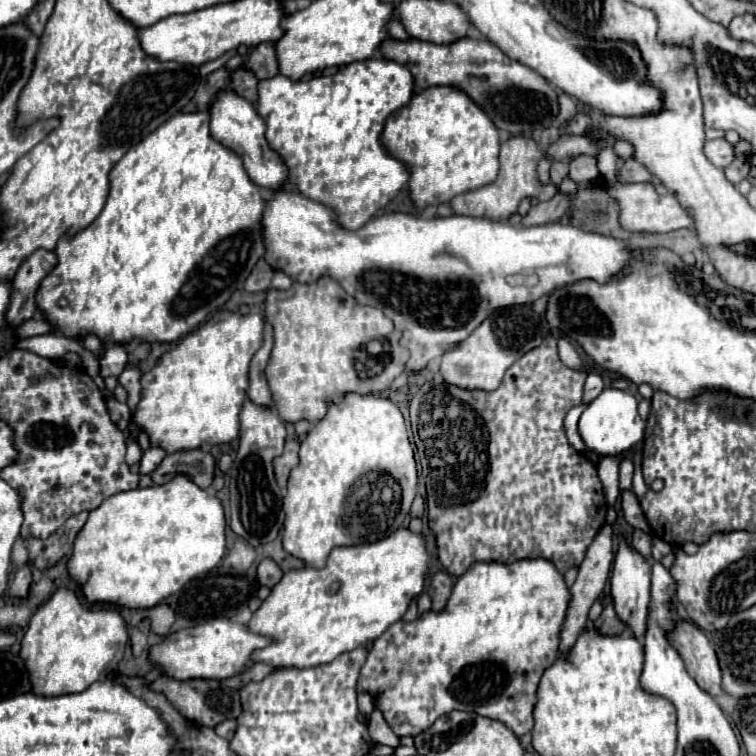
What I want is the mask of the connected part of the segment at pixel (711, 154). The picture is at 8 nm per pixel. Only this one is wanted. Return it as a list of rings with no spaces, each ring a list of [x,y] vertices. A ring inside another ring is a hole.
[[[719,138],[719,140],[707,140],[705,142],[705,148],[703,148],[705,156],[709,158],[709,162],[717,168],[725,168],[731,164],[733,160],[733,146],[725,140],[725,138]]]

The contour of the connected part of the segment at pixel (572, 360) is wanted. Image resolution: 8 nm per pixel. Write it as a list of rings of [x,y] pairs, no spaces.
[[[561,338],[559,340],[559,356],[563,360],[563,364],[567,368],[577,368],[577,370],[583,370],[583,362],[579,358],[579,354],[575,352],[575,348],[571,346],[571,342],[567,338]]]

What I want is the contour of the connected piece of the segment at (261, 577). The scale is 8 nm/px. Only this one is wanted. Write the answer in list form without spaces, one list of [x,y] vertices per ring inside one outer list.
[[[263,558],[259,562],[259,566],[257,566],[257,580],[259,580],[259,584],[273,588],[281,580],[281,576],[283,576],[281,568],[271,558]]]

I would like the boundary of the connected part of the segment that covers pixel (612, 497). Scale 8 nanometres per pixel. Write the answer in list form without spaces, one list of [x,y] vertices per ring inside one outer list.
[[[629,454],[607,456],[607,458],[601,458],[601,462],[599,462],[599,478],[603,482],[605,498],[609,504],[615,504],[617,496],[621,494],[621,490],[619,490],[619,462],[623,456],[629,456]]]

